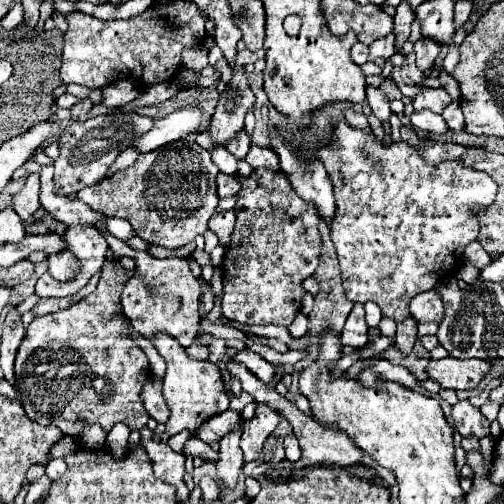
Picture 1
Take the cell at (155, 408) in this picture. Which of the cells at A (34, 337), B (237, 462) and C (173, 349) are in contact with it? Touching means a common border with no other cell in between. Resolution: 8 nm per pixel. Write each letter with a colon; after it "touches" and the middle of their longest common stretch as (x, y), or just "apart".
A: touches (142, 397)
B: apart
C: touches (165, 400)

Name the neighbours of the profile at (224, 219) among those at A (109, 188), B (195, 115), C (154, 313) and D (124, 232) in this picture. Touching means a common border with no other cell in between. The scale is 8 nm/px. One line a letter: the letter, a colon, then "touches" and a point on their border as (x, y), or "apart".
A: touches (209, 220)
B: apart
C: apart
D: apart

